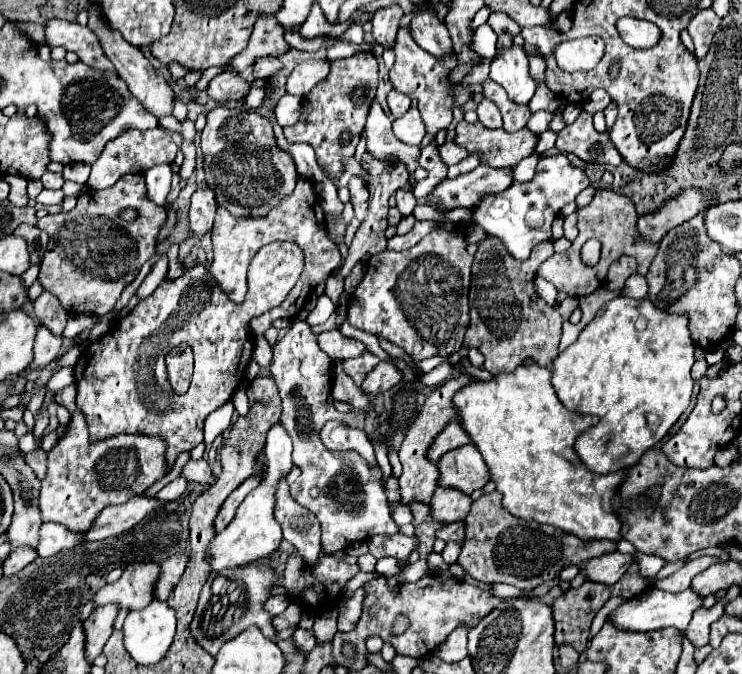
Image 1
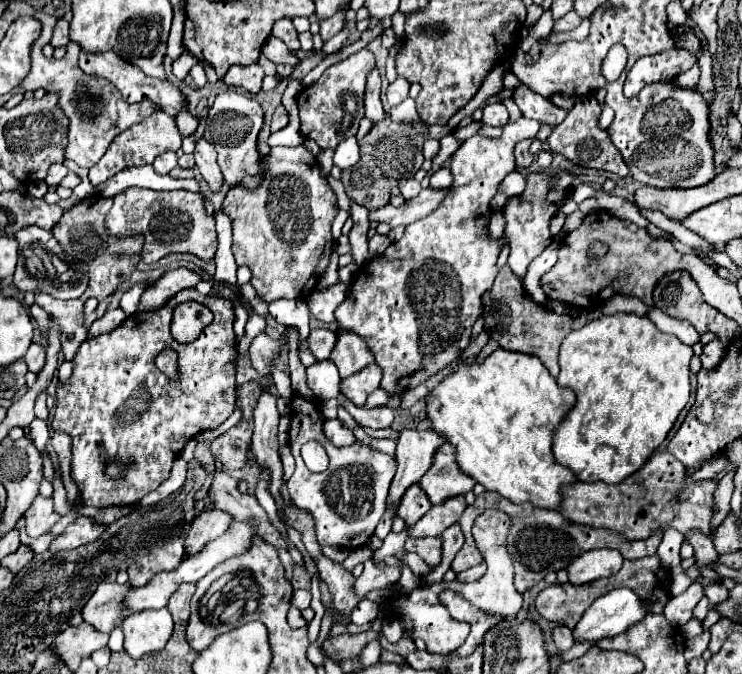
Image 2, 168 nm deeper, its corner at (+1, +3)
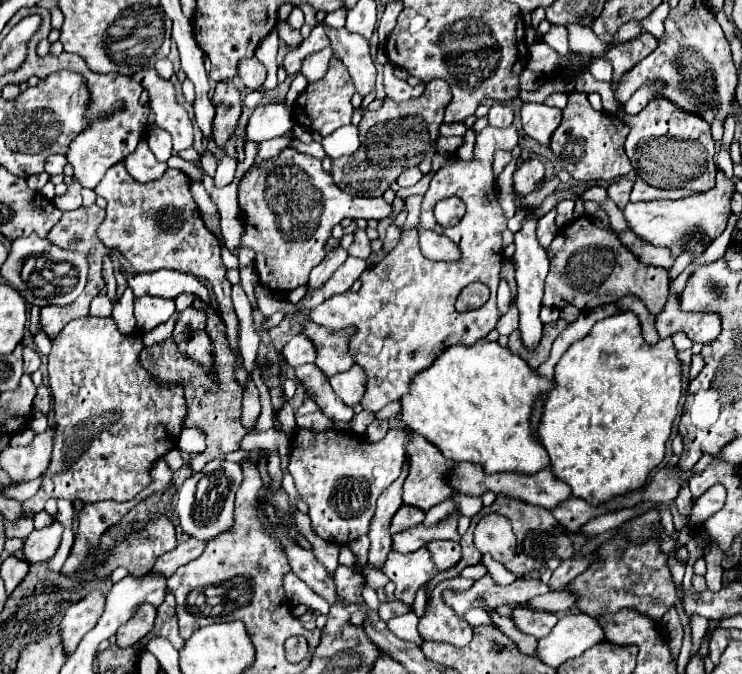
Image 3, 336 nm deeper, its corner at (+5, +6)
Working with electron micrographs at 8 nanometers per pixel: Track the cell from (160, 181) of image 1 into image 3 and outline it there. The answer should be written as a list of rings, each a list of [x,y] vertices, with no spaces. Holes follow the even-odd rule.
[[[155,127],[155,131],[147,137],[147,143],[159,161],[167,161],[171,157],[171,135],[167,135],[161,127]]]

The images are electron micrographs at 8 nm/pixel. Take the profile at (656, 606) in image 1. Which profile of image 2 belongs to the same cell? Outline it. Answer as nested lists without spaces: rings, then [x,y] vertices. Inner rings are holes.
[[[615,588],[591,604],[591,608],[573,628],[573,638],[575,642],[595,644],[603,638],[621,634],[627,630],[627,626],[639,622],[639,618],[647,614],[647,604],[639,602],[629,588]]]

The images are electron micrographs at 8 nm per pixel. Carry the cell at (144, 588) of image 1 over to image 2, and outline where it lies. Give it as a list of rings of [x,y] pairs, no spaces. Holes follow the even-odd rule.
[[[101,582],[81,610],[83,620],[95,626],[97,632],[111,632],[115,628],[115,618],[119,618],[119,598],[123,598],[123,590],[127,590],[127,584]]]

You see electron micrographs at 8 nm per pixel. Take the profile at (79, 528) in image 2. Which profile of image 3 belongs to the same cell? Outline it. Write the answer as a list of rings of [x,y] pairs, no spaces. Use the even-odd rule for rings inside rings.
[[[55,521],[53,525],[49,525],[41,531],[33,531],[25,539],[25,547],[23,547],[27,561],[37,563],[37,561],[51,559],[61,545],[61,535],[63,535],[63,525],[59,521]]]

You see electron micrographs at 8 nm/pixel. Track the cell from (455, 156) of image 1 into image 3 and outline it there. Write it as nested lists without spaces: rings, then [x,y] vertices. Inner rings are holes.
[[[489,125],[477,133],[473,159],[455,159],[453,163],[443,165],[431,179],[431,187],[421,205],[419,227],[437,229],[439,235],[447,235],[453,243],[457,243],[461,249],[459,261],[435,263],[425,259],[419,249],[417,229],[401,231],[399,245],[381,263],[363,271],[359,277],[359,291],[333,295],[311,311],[313,323],[325,325],[333,331],[345,327],[355,329],[355,335],[349,341],[349,353],[367,373],[367,389],[361,399],[363,409],[377,413],[387,403],[401,399],[411,389],[411,379],[415,379],[419,371],[425,371],[425,367],[431,367],[431,363],[439,357],[439,351],[455,343],[477,343],[495,327],[499,319],[499,311],[495,307],[499,267],[503,263],[501,233],[507,229],[507,219],[497,201],[493,159],[497,151],[513,151],[517,143],[519,129],[515,125],[503,129]],[[449,195],[459,195],[459,199],[467,205],[467,213],[455,227],[443,229],[433,217],[433,207]],[[473,281],[485,283],[491,289],[491,297],[483,307],[459,313],[455,309],[455,301],[461,289]]]

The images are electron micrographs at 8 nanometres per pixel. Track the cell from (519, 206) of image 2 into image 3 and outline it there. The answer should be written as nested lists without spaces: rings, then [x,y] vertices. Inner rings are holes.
[[[525,217],[521,229],[515,233],[515,253],[513,253],[513,265],[515,265],[515,279],[517,279],[517,309],[519,309],[519,331],[523,337],[525,347],[533,349],[541,341],[541,331],[543,323],[539,319],[539,309],[541,309],[541,297],[543,297],[543,281],[549,273],[549,259],[547,259],[547,249],[537,241],[535,235],[537,229],[537,219]]]

